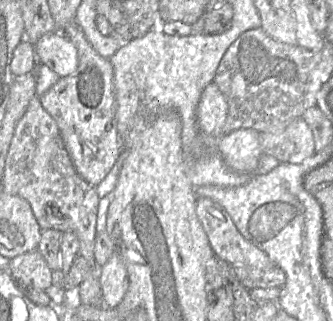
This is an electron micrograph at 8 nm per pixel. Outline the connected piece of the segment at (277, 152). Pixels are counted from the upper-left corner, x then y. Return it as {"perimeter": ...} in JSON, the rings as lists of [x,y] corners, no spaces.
{"perimeter":[[[302,119],[291,121],[278,133],[260,133],[263,154],[280,162],[301,163],[315,153],[315,142],[309,125]]]}

